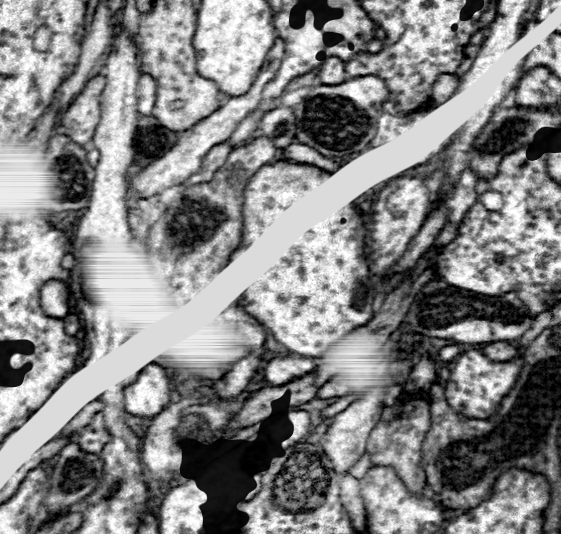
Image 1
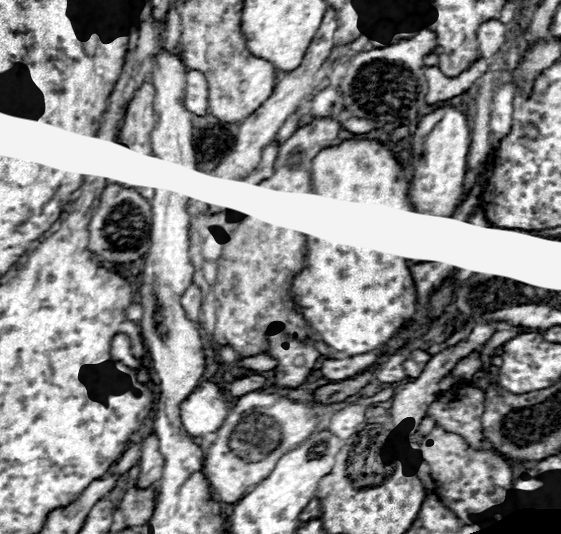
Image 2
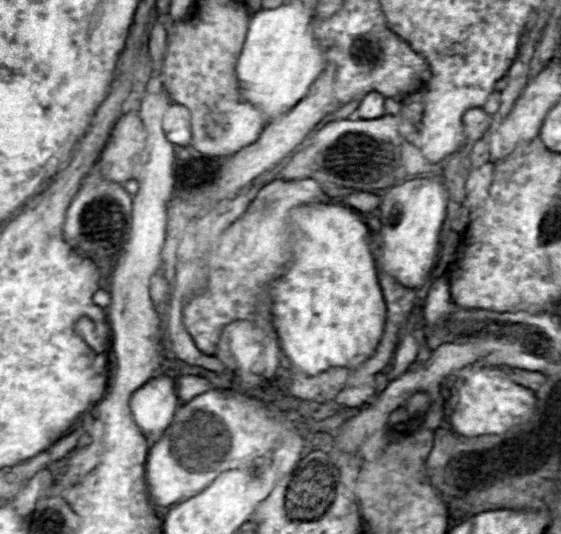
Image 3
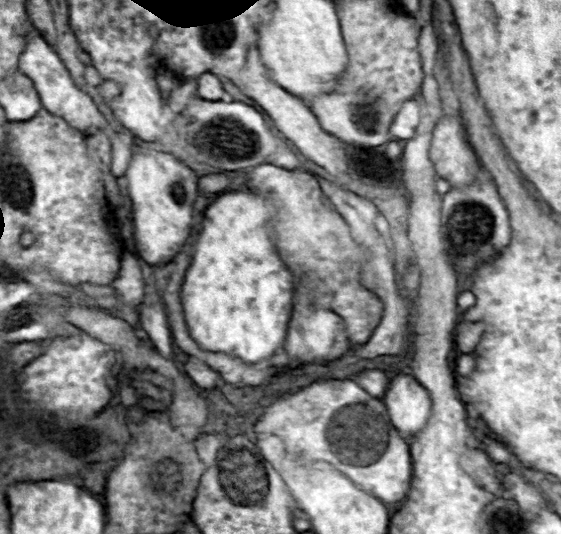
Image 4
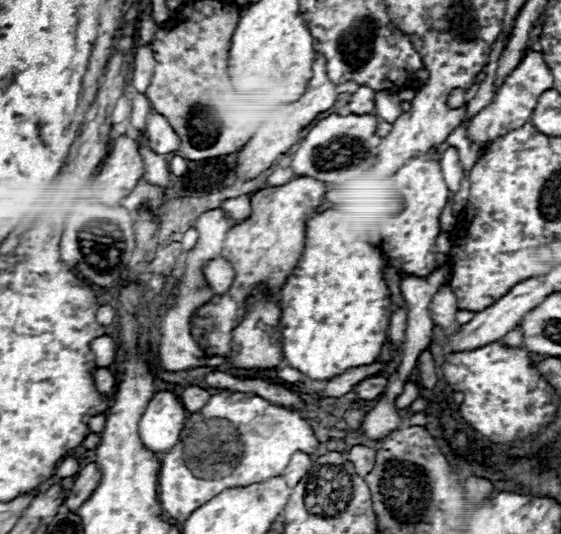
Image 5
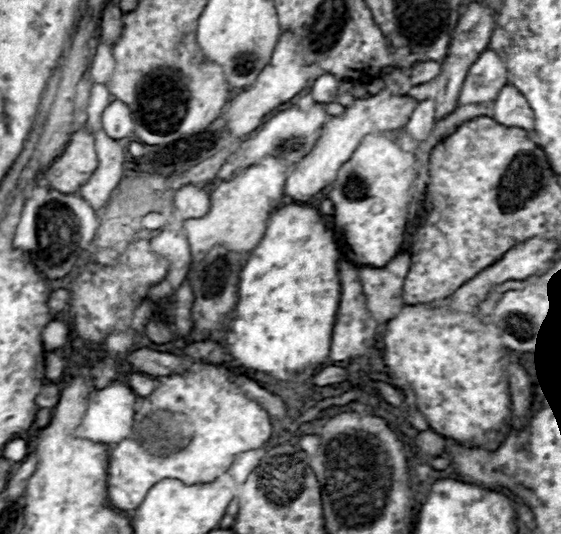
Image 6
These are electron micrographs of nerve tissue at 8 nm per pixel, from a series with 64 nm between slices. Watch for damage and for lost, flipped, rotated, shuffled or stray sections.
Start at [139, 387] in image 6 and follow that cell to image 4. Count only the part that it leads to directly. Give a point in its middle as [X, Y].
[375, 383]

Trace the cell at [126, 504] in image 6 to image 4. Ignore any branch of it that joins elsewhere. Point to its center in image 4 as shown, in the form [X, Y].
[335, 423]

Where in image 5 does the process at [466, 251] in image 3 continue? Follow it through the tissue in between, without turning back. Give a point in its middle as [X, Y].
[528, 191]

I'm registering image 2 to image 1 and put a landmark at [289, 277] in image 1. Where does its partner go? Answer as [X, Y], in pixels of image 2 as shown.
[330, 277]

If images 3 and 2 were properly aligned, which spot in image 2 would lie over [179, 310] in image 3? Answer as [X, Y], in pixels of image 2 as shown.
[212, 315]

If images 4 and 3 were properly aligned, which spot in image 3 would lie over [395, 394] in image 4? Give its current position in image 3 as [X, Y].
[165, 398]

